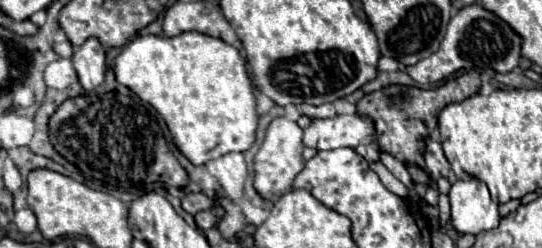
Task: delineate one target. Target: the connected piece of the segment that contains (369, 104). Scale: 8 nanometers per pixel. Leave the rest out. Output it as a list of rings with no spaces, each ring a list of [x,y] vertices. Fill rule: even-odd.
[[[468,72],[460,78],[448,80],[440,88],[422,90],[422,88],[408,88],[408,86],[386,86],[378,92],[366,94],[358,102],[358,112],[362,116],[370,116],[376,124],[376,140],[382,152],[390,152],[398,160],[410,160],[424,166],[424,150],[426,150],[426,138],[436,130],[436,116],[448,102],[460,102],[480,90],[480,74]]]

